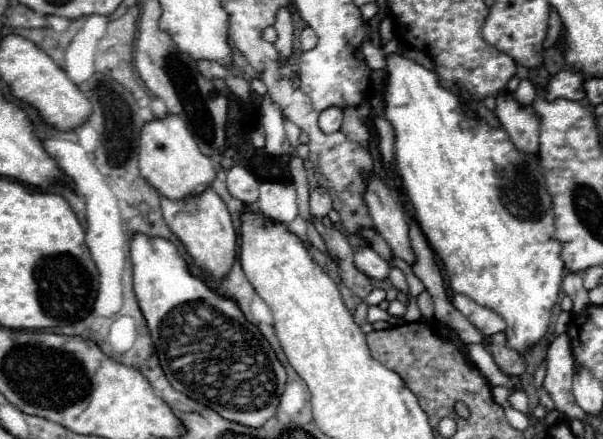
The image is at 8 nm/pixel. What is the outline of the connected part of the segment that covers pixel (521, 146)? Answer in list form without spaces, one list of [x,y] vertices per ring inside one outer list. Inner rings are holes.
[[[499,93],[495,113],[519,151],[529,155],[539,153],[539,119],[531,107],[521,107],[509,93]]]

